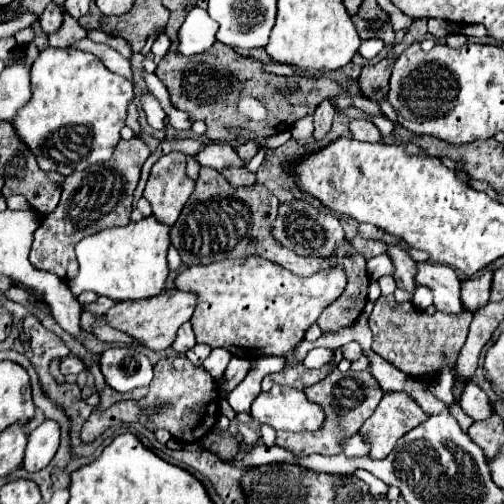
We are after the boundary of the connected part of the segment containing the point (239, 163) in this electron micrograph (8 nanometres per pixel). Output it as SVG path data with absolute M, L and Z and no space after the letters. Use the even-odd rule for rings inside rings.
M208 144L196 154L196 160L202 166L212 166L214 170L224 168L244 168L246 162L236 154L236 148L230 144Z

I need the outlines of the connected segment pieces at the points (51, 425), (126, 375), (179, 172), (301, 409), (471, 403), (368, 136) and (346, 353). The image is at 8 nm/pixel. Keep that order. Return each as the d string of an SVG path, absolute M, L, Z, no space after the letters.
M44 420L28 436L28 446L24 454L24 468L28 472L42 470L54 458L60 446L60 424L56 420Z
M108 348L106 352L102 352L100 370L108 386L118 392L130 392L138 386L148 386L152 382L152 364L136 348Z
M170 152L152 166L144 196L162 222L174 224L194 192L194 184L196 182L186 174L186 156L182 152Z
M274 384L252 402L252 418L282 432L318 432L324 424L324 410L310 402L304 392Z
M470 382L464 388L464 394L460 398L460 406L474 420L484 420L484 418L490 418L494 414L488 394L474 382Z
M352 120L350 122L350 130L352 130L352 138L362 140L362 142L382 142L382 134L380 130L370 122L370 120Z
M350 342L350 344L346 344L346 346L342 348L342 356L344 356L346 360L354 362L354 360L358 360L358 358L362 356L362 346L360 346L358 342Z

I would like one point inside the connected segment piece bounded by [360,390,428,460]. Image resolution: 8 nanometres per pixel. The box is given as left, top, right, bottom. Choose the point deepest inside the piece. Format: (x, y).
(397, 413)

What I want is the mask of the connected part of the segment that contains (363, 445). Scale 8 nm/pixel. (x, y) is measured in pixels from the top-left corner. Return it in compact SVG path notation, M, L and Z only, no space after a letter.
M356 432L350 438L344 438L340 446L342 446L342 454L346 454L348 458L360 458L370 454L370 442L360 432Z

